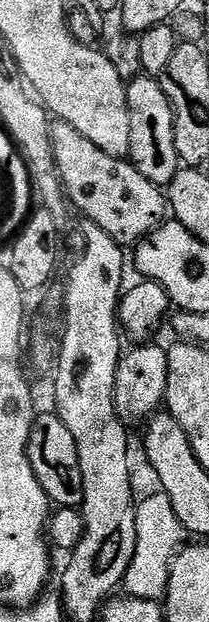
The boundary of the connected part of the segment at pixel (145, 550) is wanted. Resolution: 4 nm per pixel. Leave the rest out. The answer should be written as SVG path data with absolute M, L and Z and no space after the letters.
M155 492L151 498L137 503L136 512L136 552L132 564L126 573L124 590L131 598L149 598L162 600L166 597L170 569L182 550L188 535L180 524L176 512L172 512L172 500L161 492Z

